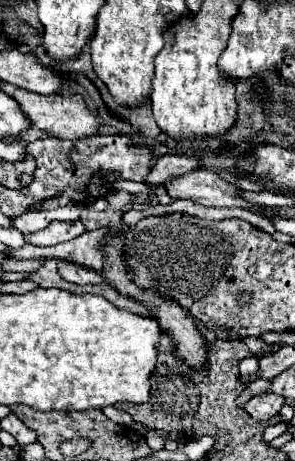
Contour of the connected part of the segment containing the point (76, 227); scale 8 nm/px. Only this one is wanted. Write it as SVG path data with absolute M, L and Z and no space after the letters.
M52 221L48 227L34 231L34 233L24 233L24 239L32 245L58 245L64 241L70 241L78 235L84 233L84 225L80 221L74 223L64 223L64 221Z

